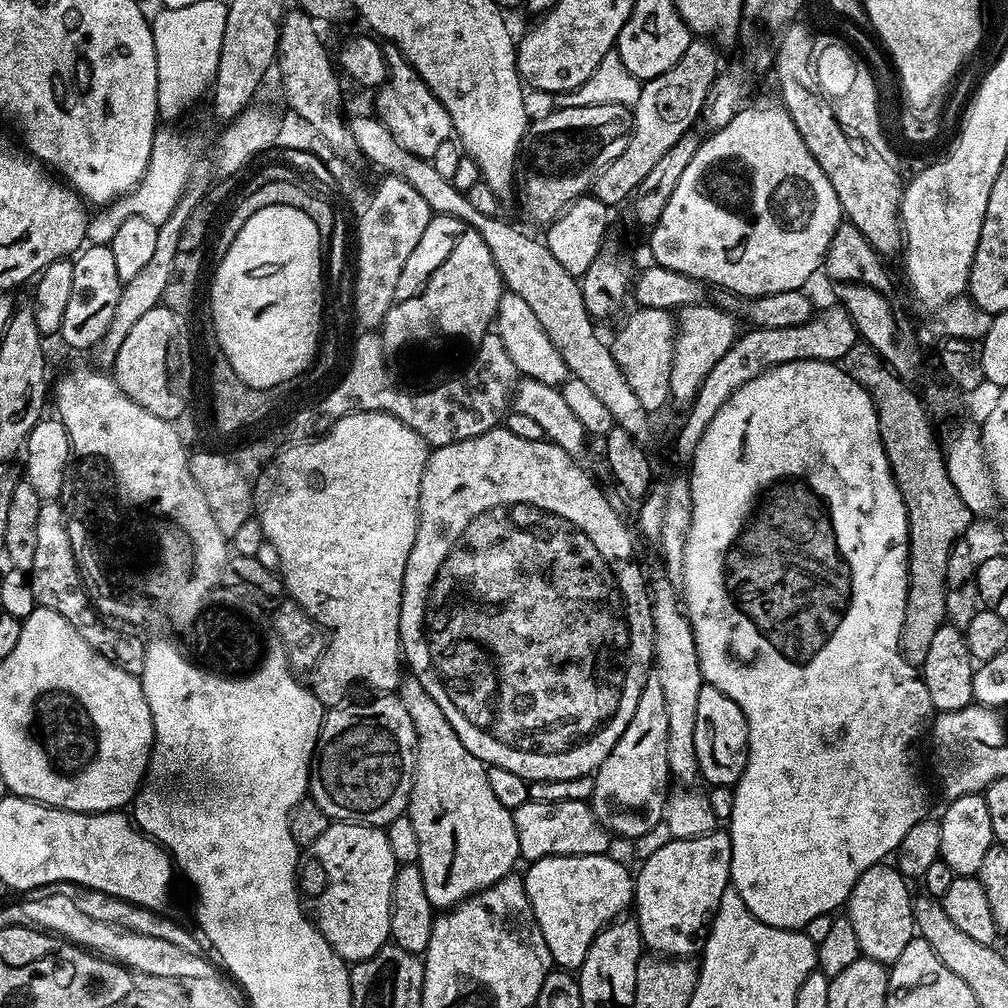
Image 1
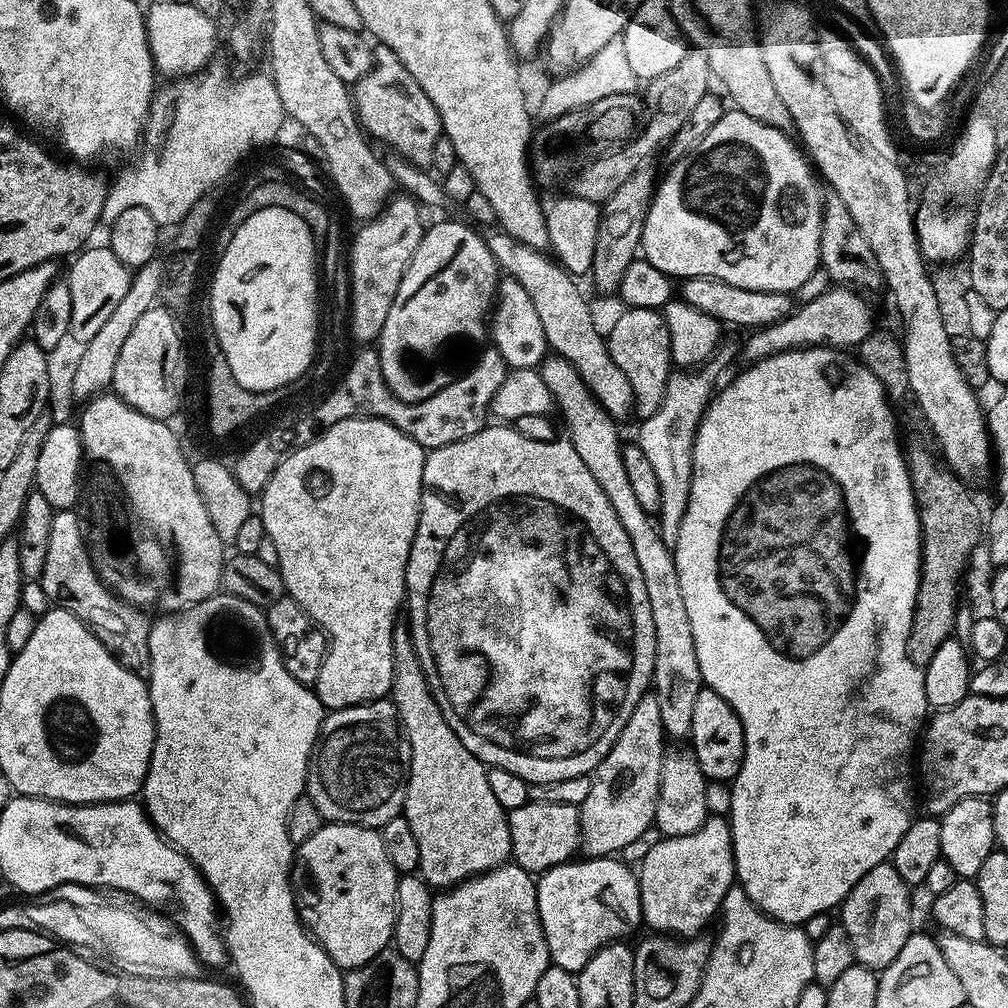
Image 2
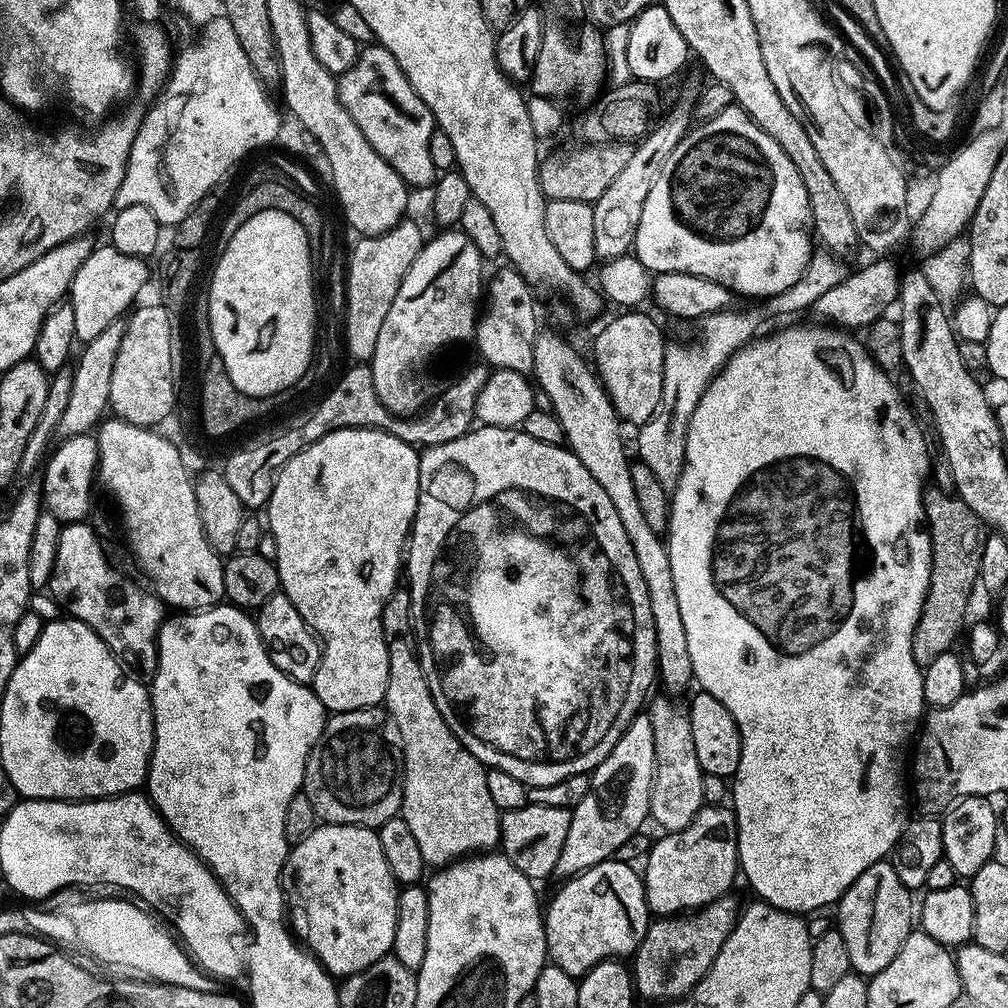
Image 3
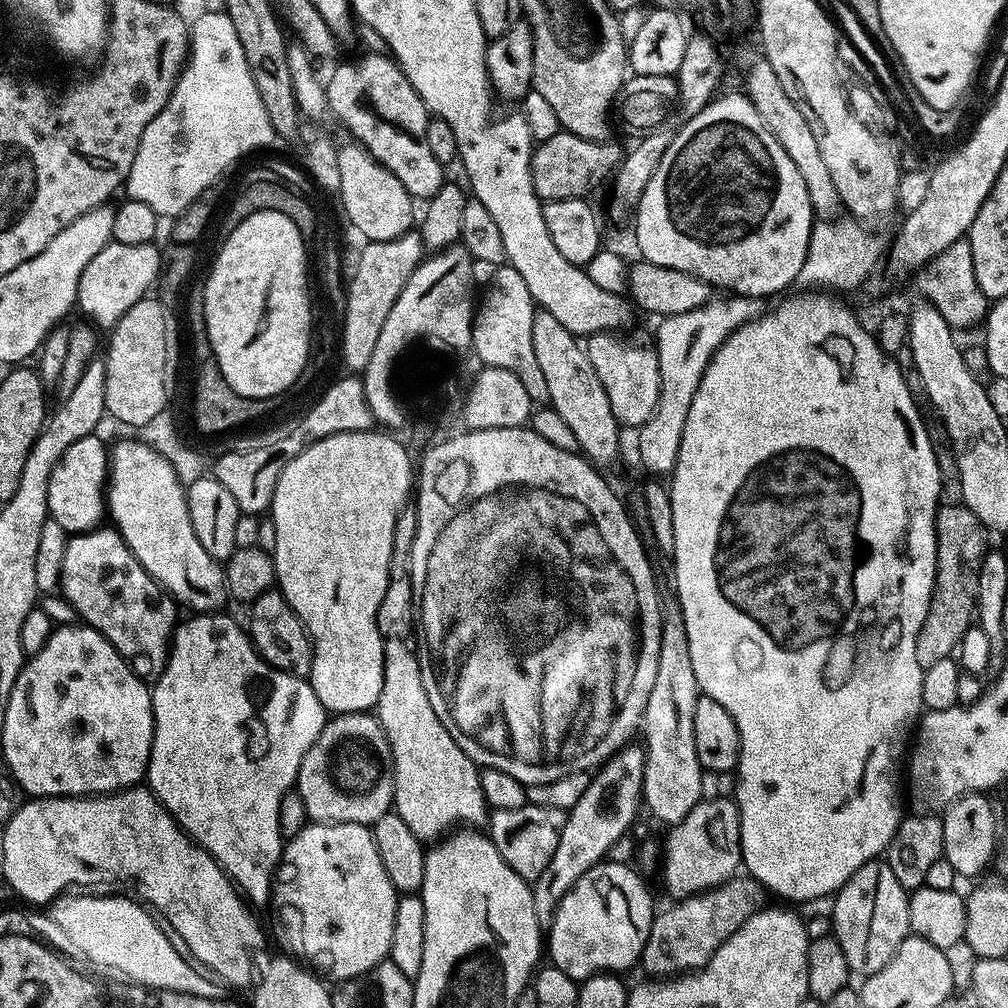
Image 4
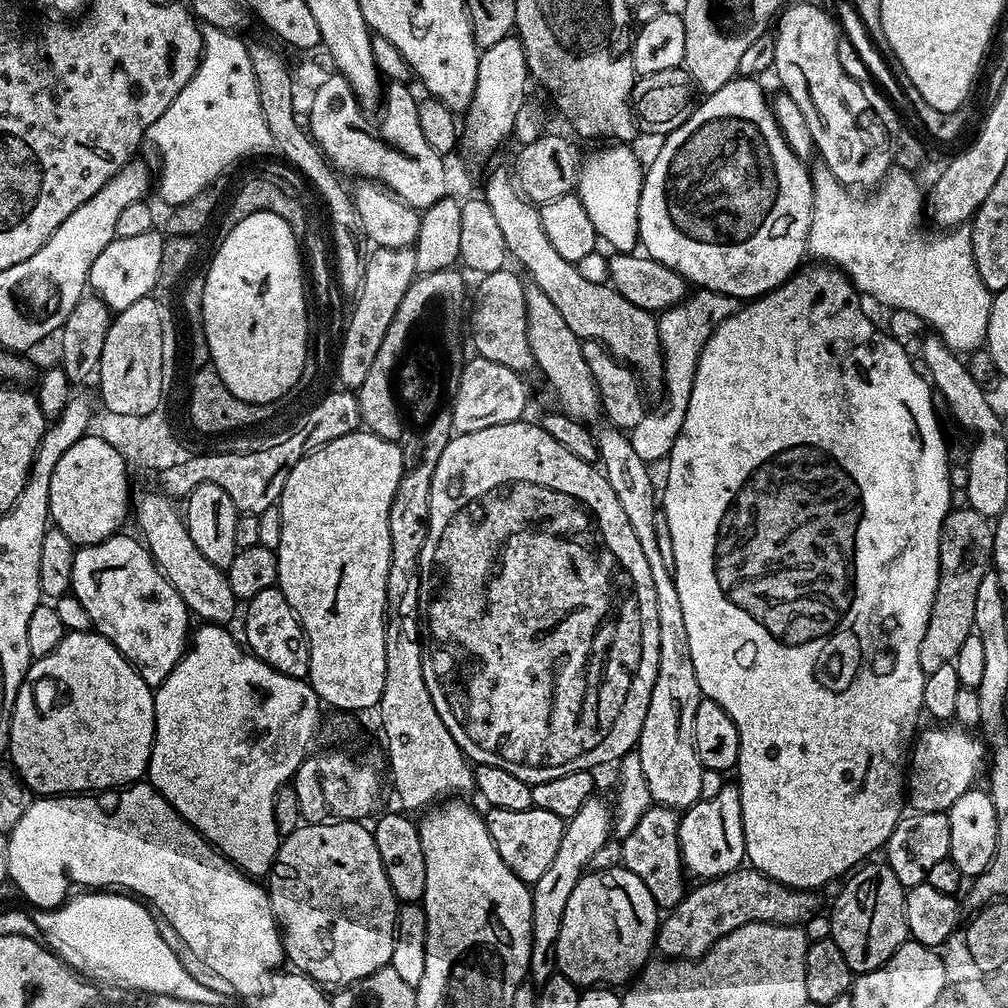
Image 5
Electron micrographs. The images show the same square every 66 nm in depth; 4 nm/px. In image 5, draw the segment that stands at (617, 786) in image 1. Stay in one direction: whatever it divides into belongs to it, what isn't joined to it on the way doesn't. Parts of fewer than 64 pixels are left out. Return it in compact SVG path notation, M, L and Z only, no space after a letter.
M593 794L586 802L582 802L582 810L574 814L564 826L562 846L558 846L558 854L554 854L554 862L546 869L546 874L538 878L532 889L532 945L530 946L530 962L528 976L537 985L542 985L551 976L557 975L556 947L558 946L558 930L562 930L562 914L566 914L566 902L570 902L570 890L580 881L594 858L594 850L598 850L614 832L614 812L599 795Z

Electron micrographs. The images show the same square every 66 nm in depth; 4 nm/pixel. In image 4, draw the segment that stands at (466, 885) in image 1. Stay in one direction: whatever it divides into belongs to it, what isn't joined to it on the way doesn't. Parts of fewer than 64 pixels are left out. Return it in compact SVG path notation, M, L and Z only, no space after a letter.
M401 511L394 526L394 546L388 571L386 594L382 594L382 606L378 606L378 630L382 638L382 654L384 655L384 677L382 678L382 694L378 694L378 702L374 715L384 727L386 738L392 751L394 766L394 811L400 815L402 822L418 834L425 842L436 842L445 834L459 829L461 826L484 826L488 823L490 809L482 794L480 781L481 769L466 755L462 746L450 738L450 730L442 722L440 713L430 706L430 698L426 694L426 685L422 683L420 669L421 649L418 647L418 601L416 585L412 581L412 547L418 530L415 511Z

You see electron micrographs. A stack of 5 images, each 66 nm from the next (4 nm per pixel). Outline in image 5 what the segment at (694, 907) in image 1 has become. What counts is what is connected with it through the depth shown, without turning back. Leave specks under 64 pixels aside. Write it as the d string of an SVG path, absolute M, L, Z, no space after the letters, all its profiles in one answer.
M735 783L717 790L713 796L705 795L690 805L680 816L678 830L680 853L684 867L701 881L714 880L718 876L730 874L745 863L744 827L742 826L742 802L740 789Z

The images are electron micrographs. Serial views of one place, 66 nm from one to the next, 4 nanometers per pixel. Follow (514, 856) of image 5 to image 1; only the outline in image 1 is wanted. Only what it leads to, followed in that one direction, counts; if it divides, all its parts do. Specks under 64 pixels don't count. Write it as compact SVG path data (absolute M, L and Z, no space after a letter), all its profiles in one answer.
M528 799L513 811L512 817L518 830L520 855L525 861L547 856L602 856L609 851L610 833L598 822L589 801L563 800L547 804Z

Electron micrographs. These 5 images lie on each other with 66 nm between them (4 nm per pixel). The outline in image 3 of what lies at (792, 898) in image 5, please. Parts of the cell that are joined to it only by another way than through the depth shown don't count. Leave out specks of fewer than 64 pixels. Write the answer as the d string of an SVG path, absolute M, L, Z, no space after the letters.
M735 895L720 896L691 914L665 916L649 923L646 938L634 954L634 992L644 1000L669 1000L675 1002L684 999L697 982L708 973L722 942L730 938L740 917L742 908L736 905Z

